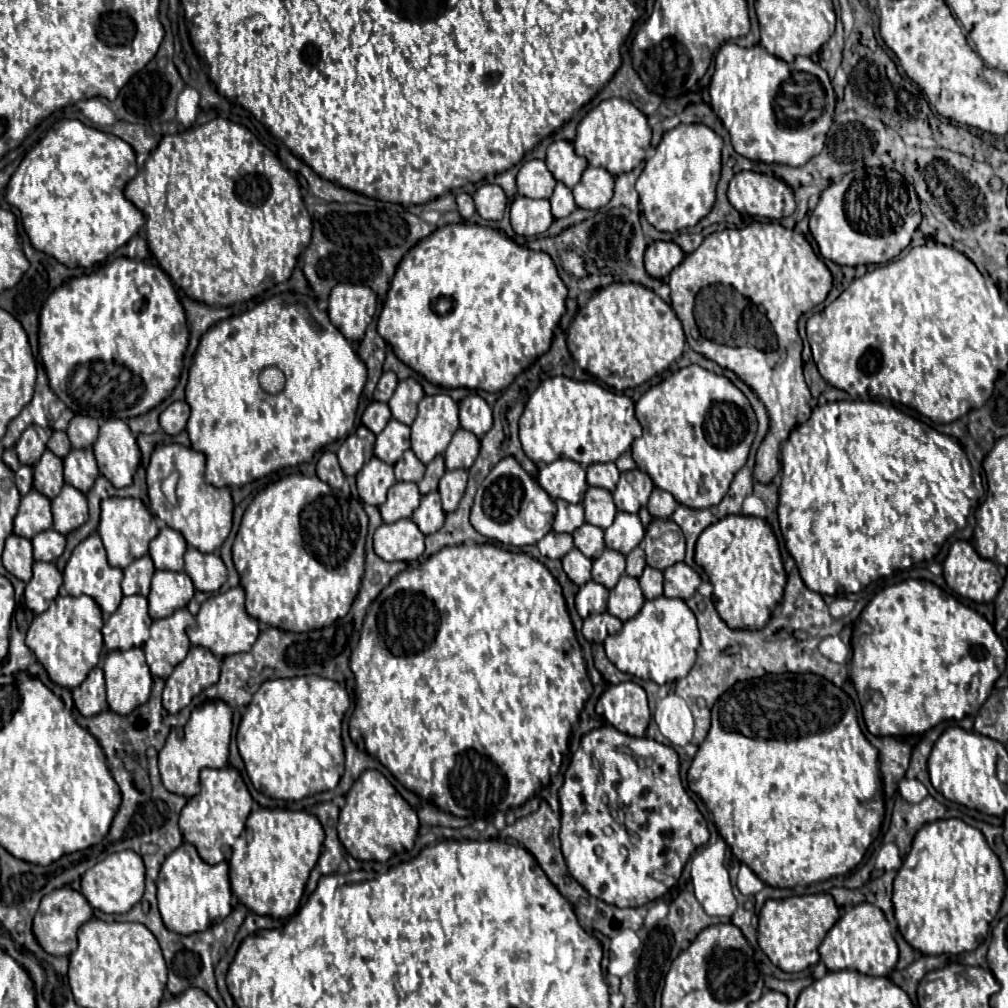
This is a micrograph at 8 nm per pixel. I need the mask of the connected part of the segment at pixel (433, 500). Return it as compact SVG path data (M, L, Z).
M439 492L425 494L425 496L421 498L419 508L413 512L411 520L419 526L419 530L421 530L423 534L433 534L433 532L437 532L437 530L443 526L443 520L445 520L445 512L443 512L443 508L441 508Z

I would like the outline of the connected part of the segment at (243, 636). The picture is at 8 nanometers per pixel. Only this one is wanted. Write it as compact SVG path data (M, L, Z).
M241 586L207 598L197 614L197 630L187 634L191 644L211 650L217 658L247 652L259 636L259 622L245 612L245 590Z

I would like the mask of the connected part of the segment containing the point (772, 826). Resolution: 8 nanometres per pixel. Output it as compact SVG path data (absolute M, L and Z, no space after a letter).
M789 672L787 674L767 674L763 678L737 682L731 690L727 690L711 710L711 730L691 762L691 768L687 772L687 782L689 782L689 788L697 796L701 796L701 800L711 810L715 818L715 826L719 834L723 836L723 840L729 844L735 858L747 864L759 880L775 888L795 888L797 884L807 886L813 882L823 882L833 876L845 876L847 872L851 872L863 860L867 848L877 838L883 812L885 812L877 750L859 728L857 710L855 710L853 700L841 688L837 688L835 684L811 672L807 674L789 674Z

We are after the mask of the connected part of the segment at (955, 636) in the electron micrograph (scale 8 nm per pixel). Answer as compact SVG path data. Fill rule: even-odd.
M905 580L881 590L857 618L851 648L851 682L857 690L867 730L875 736L919 736L943 720L959 722L965 716L977 714L979 706L983 706L983 702L989 698L993 684L1003 674L1007 664L1007 650L991 624L929 580Z

